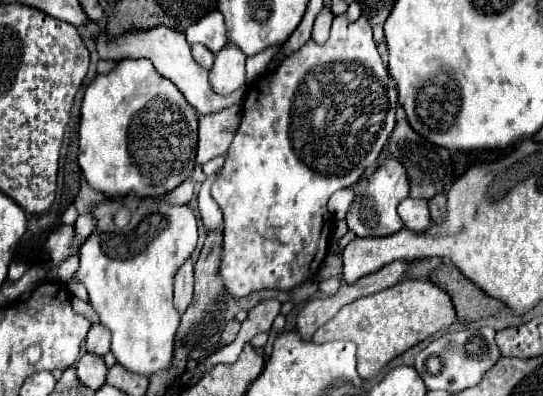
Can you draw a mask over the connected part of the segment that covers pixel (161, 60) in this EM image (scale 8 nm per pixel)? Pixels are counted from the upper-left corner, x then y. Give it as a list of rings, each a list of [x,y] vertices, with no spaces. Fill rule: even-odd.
[[[165,26],[153,28],[149,32],[129,32],[125,36],[115,38],[115,40],[109,40],[105,34],[101,34],[99,40],[97,40],[97,52],[101,60],[113,60],[116,62],[124,58],[147,58],[147,60],[151,60],[153,68],[159,74],[163,74],[163,78],[171,80],[179,88],[179,92],[183,92],[185,100],[195,108],[198,114],[209,114],[209,112],[217,112],[217,110],[229,108],[233,104],[241,104],[243,96],[245,96],[245,88],[235,90],[231,96],[215,94],[213,88],[211,88],[211,82],[209,82],[209,70],[201,68],[193,60],[189,44],[185,40],[185,34],[173,32],[173,30],[165,28]]]

